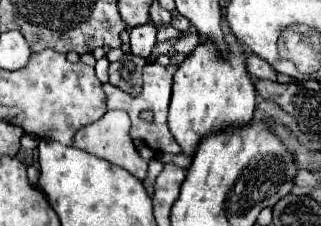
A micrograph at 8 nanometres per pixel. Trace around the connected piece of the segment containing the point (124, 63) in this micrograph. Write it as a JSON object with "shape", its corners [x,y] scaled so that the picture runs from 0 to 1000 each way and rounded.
{"shape":[[[393,235],[361,279],[343,279],[343,367],[386,412],[411,412],[411,420],[436,412],[449,288],[455,288],[449,261]]]}

